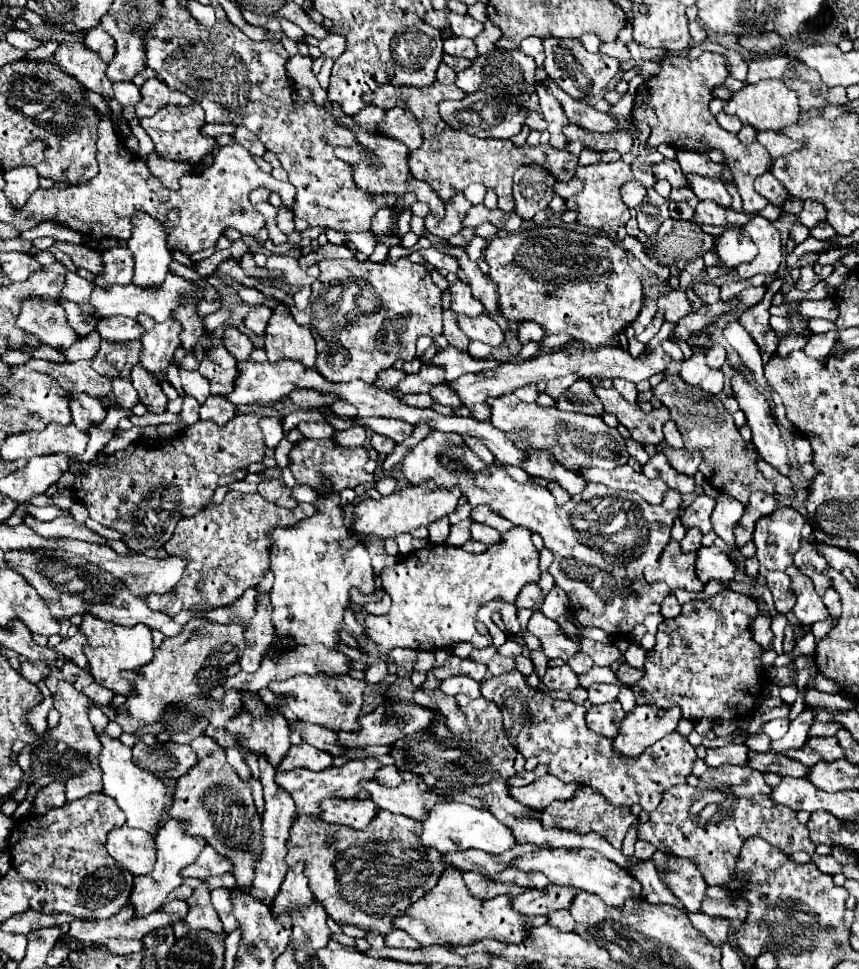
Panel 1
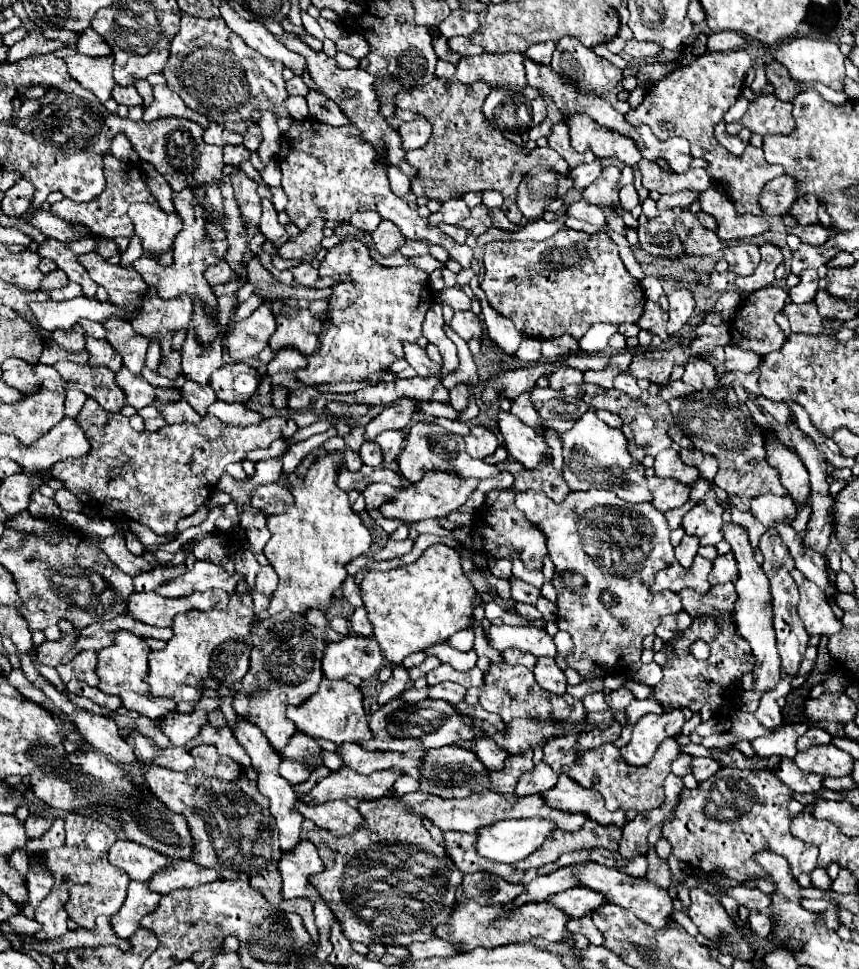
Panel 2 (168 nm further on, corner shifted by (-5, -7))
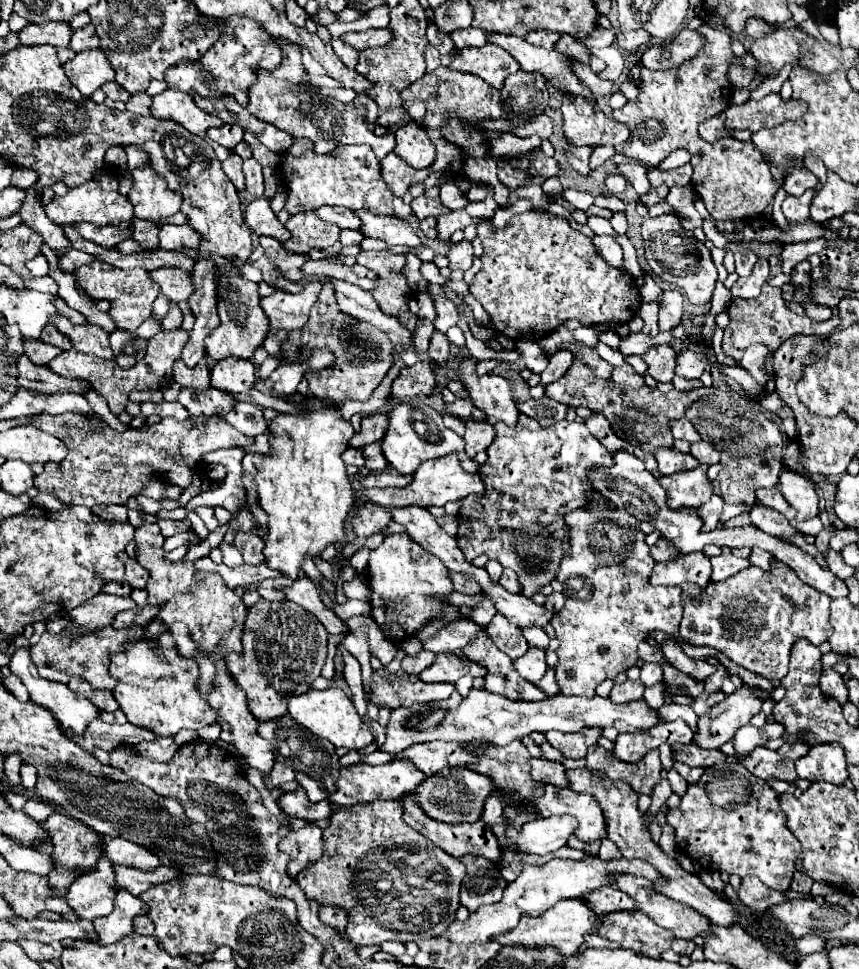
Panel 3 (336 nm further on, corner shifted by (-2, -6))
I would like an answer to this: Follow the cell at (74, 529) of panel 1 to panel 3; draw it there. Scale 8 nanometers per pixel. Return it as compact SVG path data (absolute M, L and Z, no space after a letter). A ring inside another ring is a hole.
M120 552L120 560L126 566L126 582L132 588L146 588L148 582L148 570L144 570L134 558L130 558L126 552Z

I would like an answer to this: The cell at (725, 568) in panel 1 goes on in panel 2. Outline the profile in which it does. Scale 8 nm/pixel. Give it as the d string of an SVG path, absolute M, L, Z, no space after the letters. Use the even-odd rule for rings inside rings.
M727 553L723 557L717 557L713 561L713 571L709 575L709 583L717 585L717 583L727 583L727 581L737 581L737 561L733 557L733 553Z

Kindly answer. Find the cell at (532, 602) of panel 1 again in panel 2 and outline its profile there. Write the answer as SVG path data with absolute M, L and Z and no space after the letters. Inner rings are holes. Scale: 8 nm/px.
M509 577L509 585L511 585L511 597L515 601L523 601L523 603L537 603L537 599L541 597L541 591L529 583L525 583L519 577Z

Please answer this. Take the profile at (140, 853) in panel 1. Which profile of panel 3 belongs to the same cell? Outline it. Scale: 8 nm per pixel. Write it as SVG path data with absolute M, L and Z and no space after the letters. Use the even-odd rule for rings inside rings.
M112 838L110 844L106 844L106 854L116 866L136 868L142 872L152 872L160 866L160 860L152 852L122 838Z

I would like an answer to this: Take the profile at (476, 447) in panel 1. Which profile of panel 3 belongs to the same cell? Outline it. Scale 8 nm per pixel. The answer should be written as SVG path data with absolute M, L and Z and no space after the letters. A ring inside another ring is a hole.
M468 418L466 420L466 434L464 434L464 442L466 442L466 454L470 458L474 458L478 452L486 450L492 440L494 440L496 432L494 432L494 426L488 424L486 420L472 420Z

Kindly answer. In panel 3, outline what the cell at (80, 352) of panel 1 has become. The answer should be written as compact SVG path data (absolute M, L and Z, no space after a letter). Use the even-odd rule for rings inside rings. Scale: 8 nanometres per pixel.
M24 340L24 354L34 362L34 364L48 364L48 360L60 356L60 348L44 344L42 340Z

